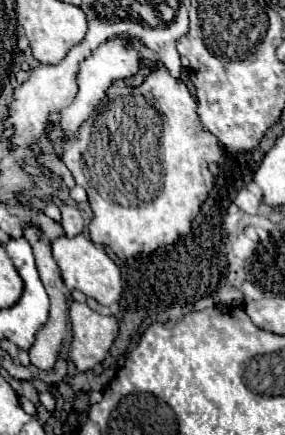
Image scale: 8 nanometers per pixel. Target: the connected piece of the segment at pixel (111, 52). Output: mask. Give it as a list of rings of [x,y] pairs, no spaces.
[[[111,37],[111,39],[107,39],[107,43],[101,43],[87,59],[83,59],[83,63],[79,63],[79,75],[75,77],[77,87],[79,87],[77,95],[75,95],[73,103],[59,113],[57,123],[47,123],[47,127],[45,127],[47,141],[59,143],[59,141],[63,141],[63,137],[77,139],[79,127],[91,117],[91,111],[95,111],[95,107],[101,103],[101,99],[105,99],[111,83],[125,81],[127,77],[133,77],[137,71],[139,71],[139,53],[137,53],[137,47],[133,47],[131,39]]]

